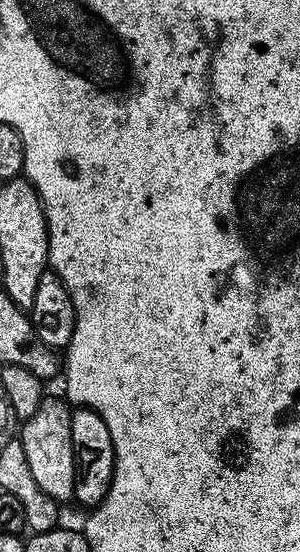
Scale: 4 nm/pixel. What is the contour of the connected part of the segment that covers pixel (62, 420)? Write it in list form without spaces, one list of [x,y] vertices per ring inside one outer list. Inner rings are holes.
[[[47,398],[40,405],[34,417],[25,420],[20,431],[20,442],[24,449],[24,457],[28,461],[28,469],[32,473],[32,481],[48,493],[59,505],[75,502],[76,489],[76,453],[72,445],[72,421],[74,420],[71,408],[61,398]]]

